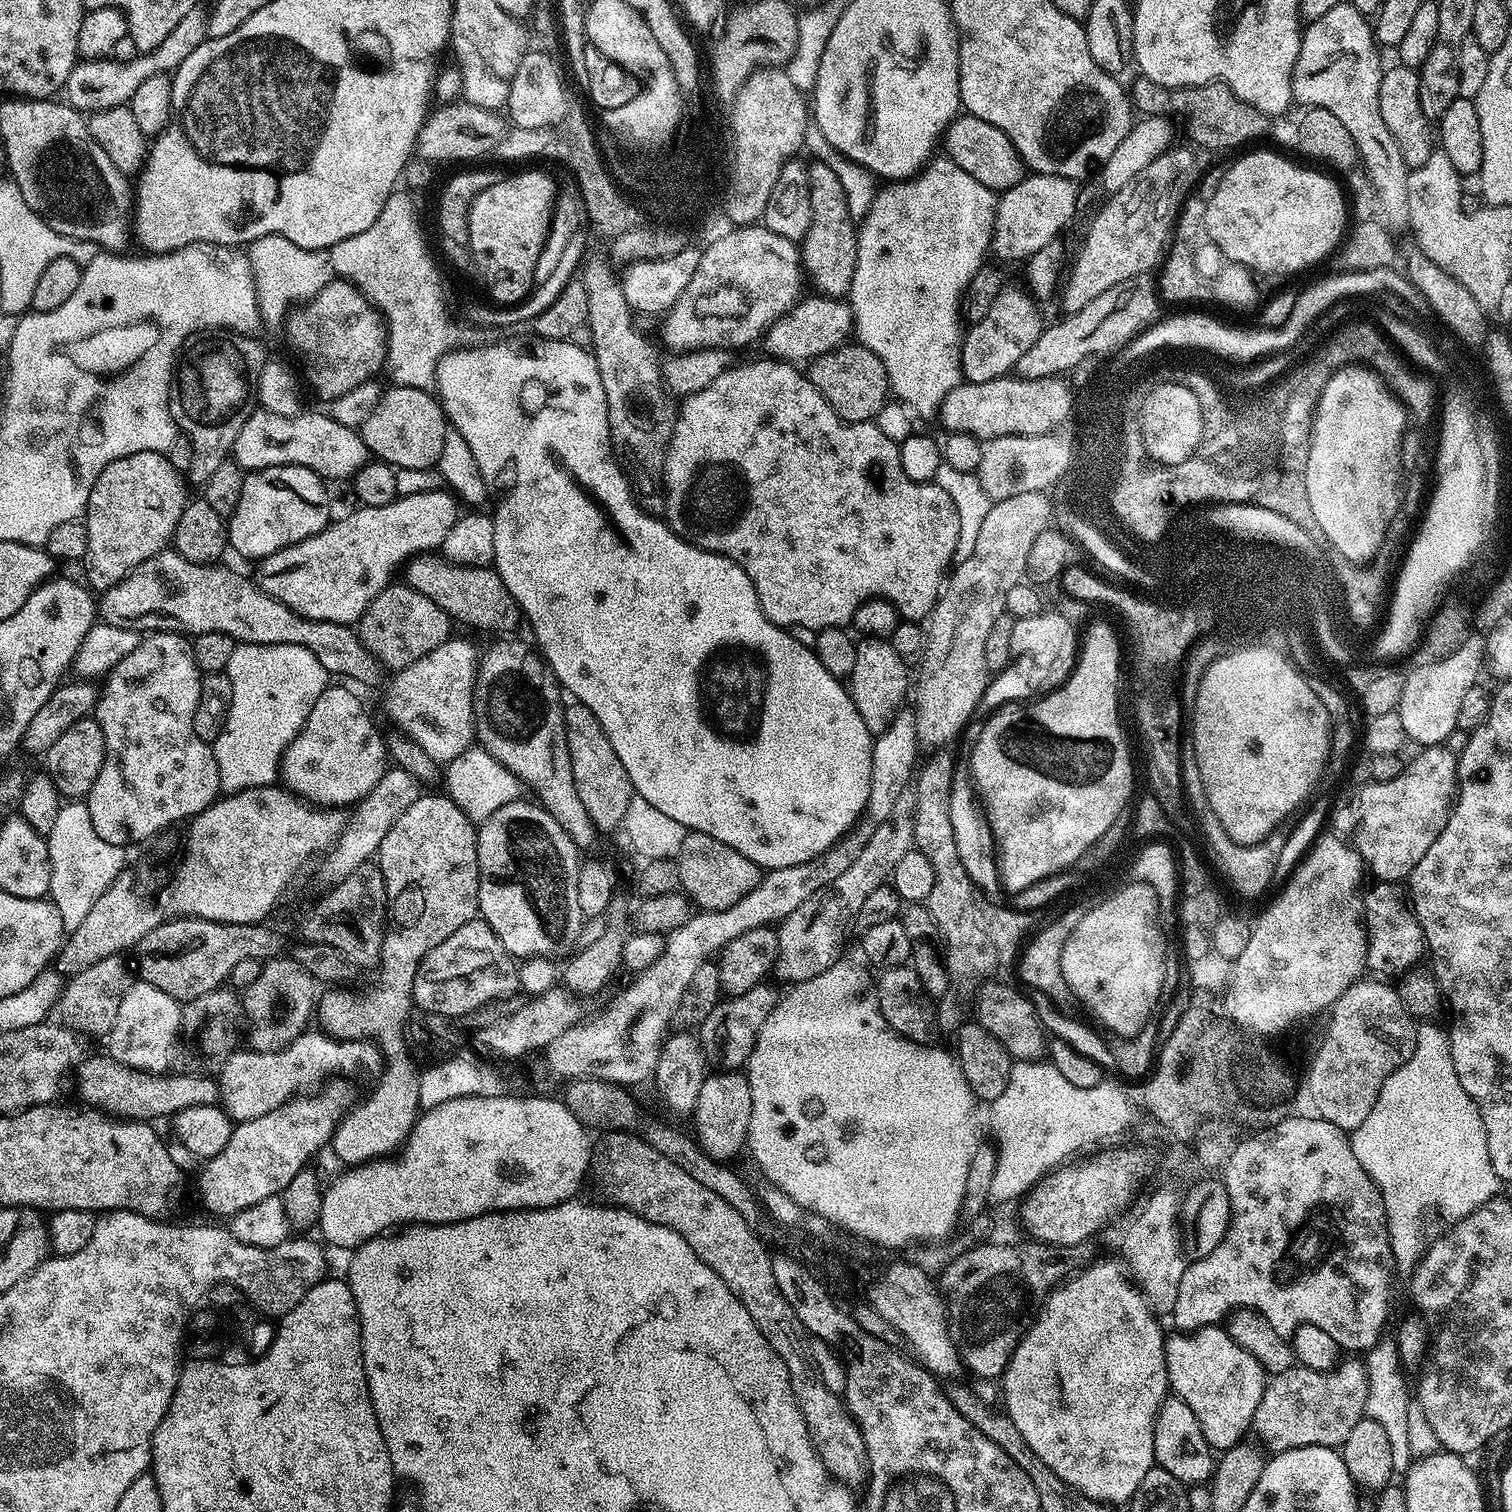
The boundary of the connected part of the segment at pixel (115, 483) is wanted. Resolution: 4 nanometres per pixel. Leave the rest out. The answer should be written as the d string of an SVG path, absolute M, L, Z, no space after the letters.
M139 452L126 458L118 458L110 462L110 466L102 470L102 474L98 474L94 490L90 490L86 513L88 554L82 564L85 576L83 579L93 593L109 592L139 564L146 562L146 558L154 558L154 554L165 551L173 543L178 518L182 518L186 503L184 484L186 485L185 477L178 470L174 470L174 466L170 466L167 455L162 452Z

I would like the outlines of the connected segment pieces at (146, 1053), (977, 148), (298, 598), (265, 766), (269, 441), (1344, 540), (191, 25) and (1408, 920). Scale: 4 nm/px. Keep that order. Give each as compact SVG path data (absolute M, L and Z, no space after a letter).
M143 982L132 983L130 990L126 990L126 998L122 998L112 1031L107 1033L107 1055L122 1066L130 1066L139 1072L167 1073L172 1051L178 1048L181 1013L181 1001L170 998L166 990L158 990L158 986Z
M967 114L957 116L946 133L947 144L947 155L951 160L962 166L962 170L966 170L970 178L978 178L978 182L982 182L982 186L986 186L991 192L1002 194L1026 175L1024 161L1006 138L1006 134L1002 134L996 126L990 126L990 122L982 122L982 118Z
M439 487L401 496L386 506L357 507L357 512L337 524L336 521L329 523L317 536L265 556L258 564L260 588L290 606L299 616L355 625L368 603L393 583L392 571L414 556L439 549L446 534L450 534L450 526L460 519L462 508L457 497Z
M237 643L226 669L234 686L234 698L230 702L230 714L222 726L222 734L211 741L212 753L218 762L220 786L225 793L241 792L247 788L267 788L277 783L282 772L282 761L291 742L302 730L314 710L314 702L330 686L330 674L302 646L285 644Z
M257 410L242 422L238 438L234 438L231 459L244 470L297 464L317 472L325 481L344 480L369 463L368 447L362 442L359 431L342 426L331 415L304 410L294 417L283 417L265 410Z
M1359 363L1337 369L1316 404L1308 435L1302 491L1308 496L1315 527L1320 527L1319 535L1357 566L1368 562L1383 546L1384 535L1389 535L1388 516L1396 508L1396 448L1404 441L1409 424L1409 413L1399 396L1389 389L1379 373Z
M201 9L190 11L178 22L170 36L154 50L139 53L133 59L114 60L111 58L88 58L79 61L72 68L64 87L65 101L82 114L91 114L100 109L116 105L127 105L142 83L156 72L172 73L198 48L207 37L207 19Z
M1382 880L1373 885L1362 896L1364 931L1368 934L1367 971L1380 978L1396 978L1421 963L1420 955L1423 957L1426 952L1424 931L1412 911L1410 897L1403 883Z

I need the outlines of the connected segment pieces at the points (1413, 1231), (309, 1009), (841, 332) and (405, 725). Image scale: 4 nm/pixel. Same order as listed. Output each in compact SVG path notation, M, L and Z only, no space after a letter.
M1424 1022L1417 1027L1414 1054L1410 1054L1408 1061L1386 1078L1370 1114L1366 1114L1362 1126L1350 1132L1354 1158L1362 1162L1362 1170L1370 1174L1374 1186L1378 1186L1382 1194L1392 1263L1405 1274L1412 1272L1430 1244L1428 1219L1431 1216L1441 1216L1447 1222L1466 1218L1483 1204L1497 1199L1502 1187L1500 1176L1494 1174L1494 1166L1490 1166L1482 1114L1474 1098L1462 1090L1458 1074L1454 1074L1454 1058L1450 1054L1445 1029L1432 1023L1436 1022Z
M291 956L273 957L261 965L259 976L244 990L249 1011L254 1012L256 1025L252 1028L251 1047L257 1052L284 1049L303 1033L311 1020L316 1004L316 981Z
M815 294L807 300L801 299L791 312L780 316L769 327L766 335L763 337L762 344L768 347L767 355L781 362L797 362L796 360L804 360L803 362L811 362L818 359L822 354L833 352L836 348L842 348L849 343L850 337L854 332L854 319L852 316L851 304L840 298L833 298L823 294Z
M450 638L442 642L430 654L418 658L418 662L410 662L410 666L399 669L395 673L392 690L388 694L388 712L393 716L395 723L422 746L430 754L430 758L437 762L447 762L458 758L462 753L473 747L477 739L476 734L476 675L482 661L481 653L468 640Z

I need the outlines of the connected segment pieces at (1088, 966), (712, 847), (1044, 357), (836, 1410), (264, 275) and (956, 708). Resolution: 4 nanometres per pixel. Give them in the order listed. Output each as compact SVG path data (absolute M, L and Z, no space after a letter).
M1127 884L1074 926L1074 934L1062 950L1062 978L1077 1001L1119 1036L1137 1036L1153 1019L1152 1011L1164 992L1169 953L1164 950L1160 923L1160 903L1154 890L1145 884Z
M691 830L685 831L680 852L675 856L678 866L680 888L697 909L713 912L726 910L726 906L734 906L745 894L750 894L754 886L758 886L762 869L746 854L738 854L734 846L726 842L718 842L718 838L710 838L710 834L702 834Z
M1151 275L1135 276L1126 282L1118 282L1118 286L1098 294L1094 302L1086 302L1082 310L1067 313L1063 317L1065 320L1060 320L1049 328L1047 325L1041 331L1038 342L1034 342L1034 346L1030 346L1030 350L1018 358L1015 371L1025 380L1051 376L1060 378L1089 358L1111 357L1135 340L1139 333L1156 324L1161 315L1160 304L1162 300L1158 295L1158 284Z
M626 1130L617 1131L620 1132L617 1136L608 1136L600 1145L597 1143L593 1147L590 1180L596 1183L597 1190L605 1196L603 1199L609 1205L625 1208L650 1222L661 1224L682 1234L682 1238L686 1238L690 1250L694 1250L694 1254L698 1254L698 1258L702 1258L702 1262L706 1262L706 1266L714 1269L722 1278L722 1282L726 1282L726 1286L730 1286L730 1290L739 1298L742 1306L746 1306L746 1310L750 1310L750 1318L754 1318L758 1330L762 1330L762 1338L766 1338L766 1342L770 1342L774 1354L778 1354L778 1358L782 1358L782 1362L786 1362L790 1386L794 1398L798 1402L798 1410L802 1414L802 1418L806 1418L808 1437L812 1440L812 1445L816 1447L816 1453L822 1458L824 1467L837 1480L849 1486L863 1485L868 1475L868 1455L866 1446L862 1442L860 1428L848 1415L848 1409L843 1399L837 1393L835 1396L828 1389L828 1384L824 1381L824 1376L820 1373L815 1358L812 1357L813 1341L802 1326L802 1322L798 1322L798 1314L794 1314L794 1310L790 1310L790 1302L786 1302L786 1298L782 1298L782 1290L778 1290L769 1249L756 1237L754 1230L750 1230L750 1226L746 1226L745 1220L738 1215L738 1210L734 1210L734 1206L730 1206L722 1197L714 1194L714 1190L701 1186L696 1179L690 1178L690 1174L686 1174L686 1170L682 1170L682 1166L670 1162L670 1158L666 1158L666 1154L662 1154L654 1145L648 1143L647 1139L635 1140L630 1133L622 1131Z
M266 235L256 239L249 245L248 257L255 274L261 321L266 328L268 326L281 329L294 307L308 303L336 276L329 249L308 251L281 235Z
M1044 492L1024 493L995 501L978 530L970 558L959 561L955 565L957 568L951 569L932 615L927 617L924 655L920 657L918 665L920 677L914 680L914 711L921 745L944 746L949 743L947 740L955 741L977 715L980 699L990 681L986 666L986 637L994 627L994 622L1005 615L1006 593L1025 579L1026 558L1030 555L1030 546L1034 546L1034 538L1038 538L1038 534L1042 534L1042 530L1053 523L1052 503Z

